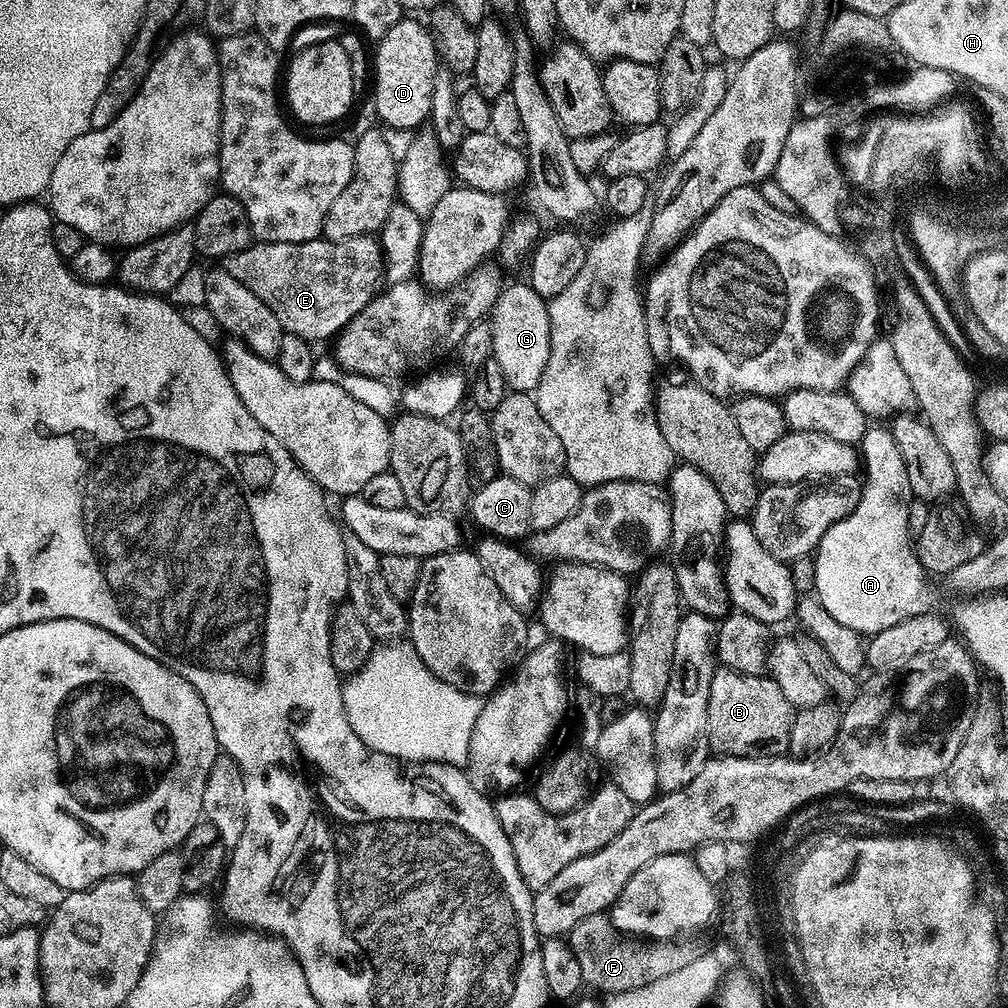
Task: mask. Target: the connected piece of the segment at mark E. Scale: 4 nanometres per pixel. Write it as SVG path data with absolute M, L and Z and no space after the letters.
M375 235L297 244L253 242L246 250L224 257L222 267L274 310L285 332L309 342L331 341L377 295L380 276L382 280L382 249Z

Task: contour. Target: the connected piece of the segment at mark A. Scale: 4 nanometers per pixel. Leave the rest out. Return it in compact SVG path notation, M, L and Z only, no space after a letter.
M878 426L869 427L869 434L872 440L862 437L858 445L858 456L862 461L862 472L864 468L864 484L860 488L860 500L854 506L854 510L846 518L842 518L834 526L830 526L830 530L826 530L826 534L821 538L819 546L814 553L814 561L816 560L816 589L815 595L818 597L820 605L834 618L838 618L838 622L842 622L842 626L850 626L861 634L871 634L882 630L886 626L898 626L898 622L902 622L911 616L920 616L923 612L929 611L932 605L932 592L928 589L929 573L924 571L920 565L920 559L916 557L916 549L914 547L914 537L912 536L907 524L907 512L896 512L896 462L890 464L886 450L880 444L878 438Z

